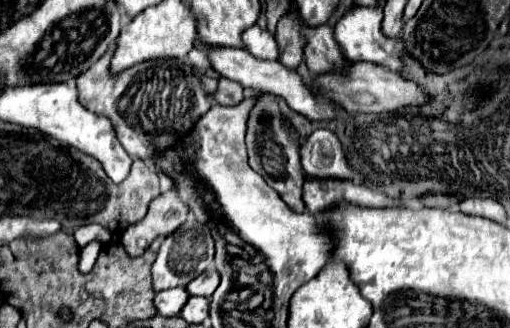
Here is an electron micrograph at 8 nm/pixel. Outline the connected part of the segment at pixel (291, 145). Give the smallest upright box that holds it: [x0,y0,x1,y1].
[246,95,304,213]

